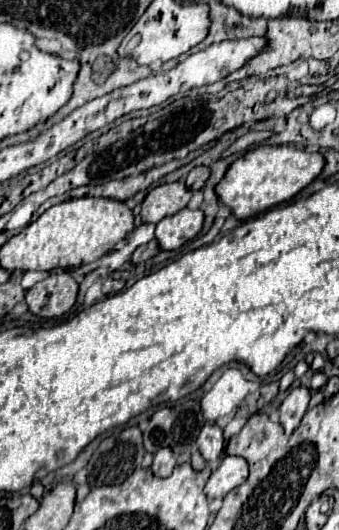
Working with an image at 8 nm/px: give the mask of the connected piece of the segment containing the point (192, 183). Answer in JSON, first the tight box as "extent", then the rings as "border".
{"extent":[186,165,210,191],"border":[[[200,165],[200,167],[194,167],[190,173],[188,173],[188,179],[186,179],[186,187],[192,189],[192,191],[198,191],[204,187],[204,183],[208,181],[210,177],[210,169]]]}

